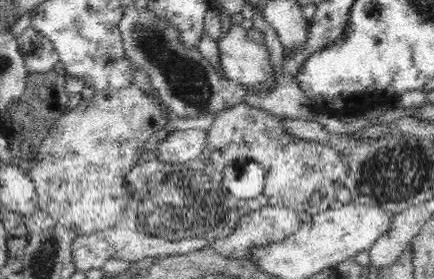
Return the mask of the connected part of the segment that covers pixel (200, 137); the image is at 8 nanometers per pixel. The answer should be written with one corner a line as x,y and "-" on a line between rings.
186,129
171,132
160,142
153,153
168,164
186,163
188,160
206,155
207,129

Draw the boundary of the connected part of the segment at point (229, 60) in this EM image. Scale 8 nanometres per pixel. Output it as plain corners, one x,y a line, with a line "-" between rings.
242,25
232,27
229,33
223,33
217,42
219,48
219,64
227,79
235,80
248,89
249,93
267,95
277,87
277,79
270,65
270,52
264,43
249,40
247,31

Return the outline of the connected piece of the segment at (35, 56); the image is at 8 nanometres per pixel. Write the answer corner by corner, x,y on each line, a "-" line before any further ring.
29,26
17,37
20,52
30,73
47,73
58,64
59,56
48,37

